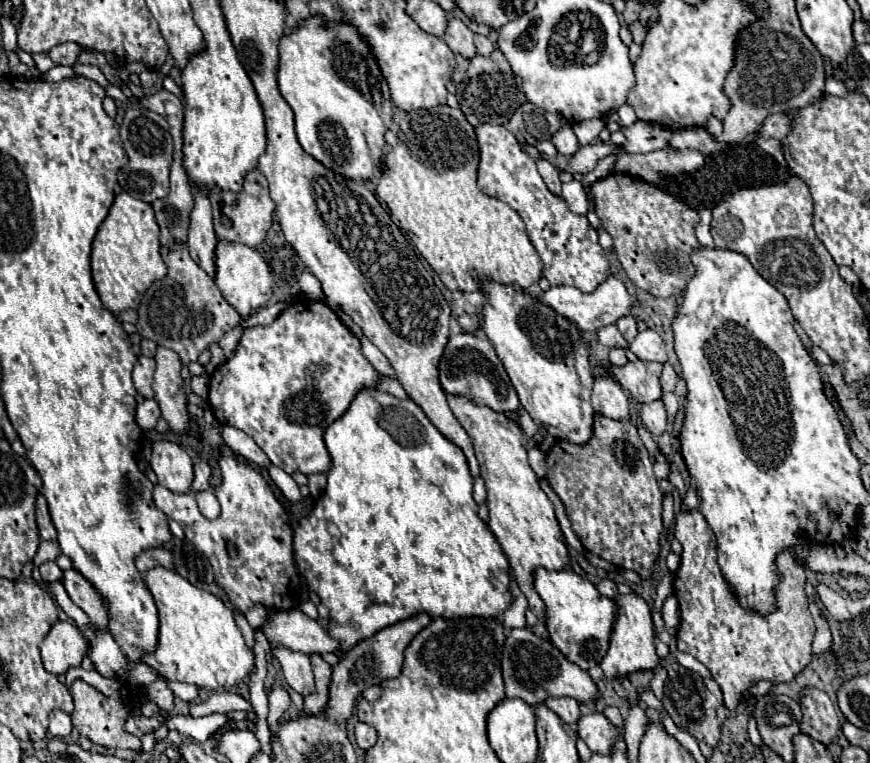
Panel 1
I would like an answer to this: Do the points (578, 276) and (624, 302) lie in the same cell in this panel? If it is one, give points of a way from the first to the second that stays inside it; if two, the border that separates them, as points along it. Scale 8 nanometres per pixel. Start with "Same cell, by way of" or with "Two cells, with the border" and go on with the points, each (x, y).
Two cells, with the border (552, 287), (574, 286), (585, 294), (591, 293), (607, 279), (610, 273)

